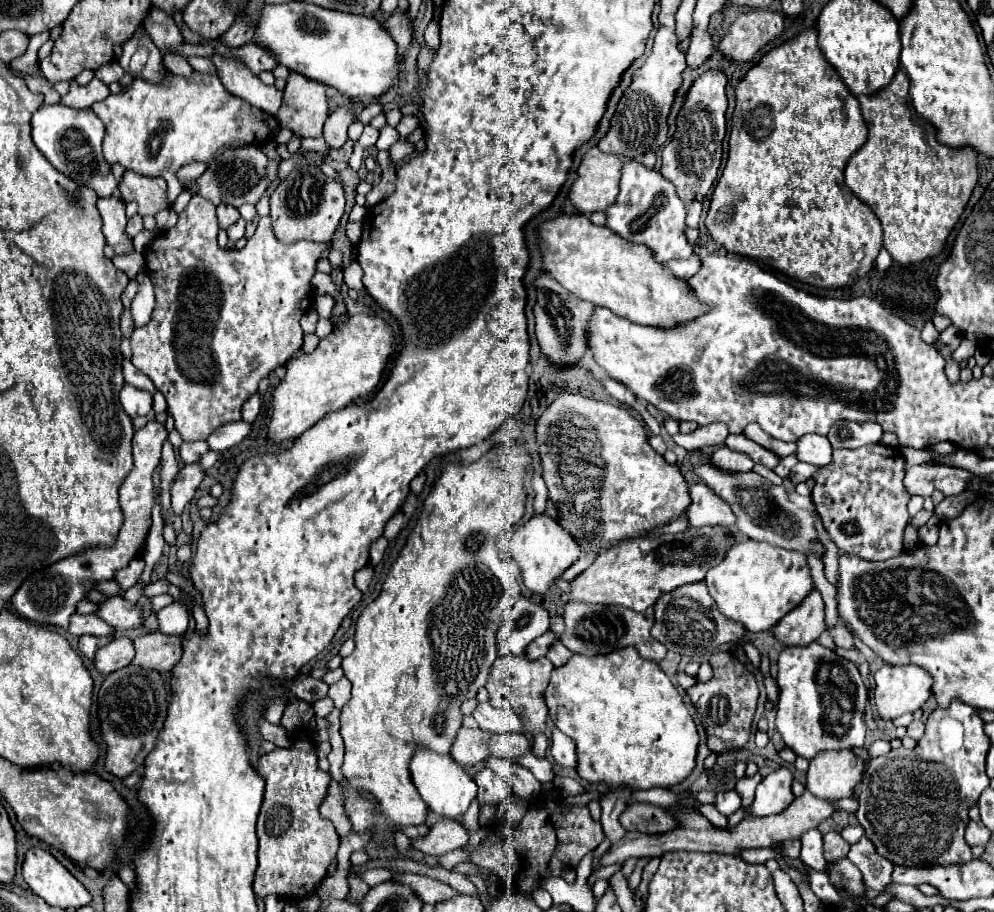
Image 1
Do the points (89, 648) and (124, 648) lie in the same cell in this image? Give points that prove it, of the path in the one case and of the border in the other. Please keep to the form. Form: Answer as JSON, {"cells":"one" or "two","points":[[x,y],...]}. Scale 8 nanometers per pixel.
{"cells":"two","points":[[93,660],[95,659],[96,651],[98,651],[100,647],[104,647],[104,645],[107,645],[111,641],[112,637]]}

